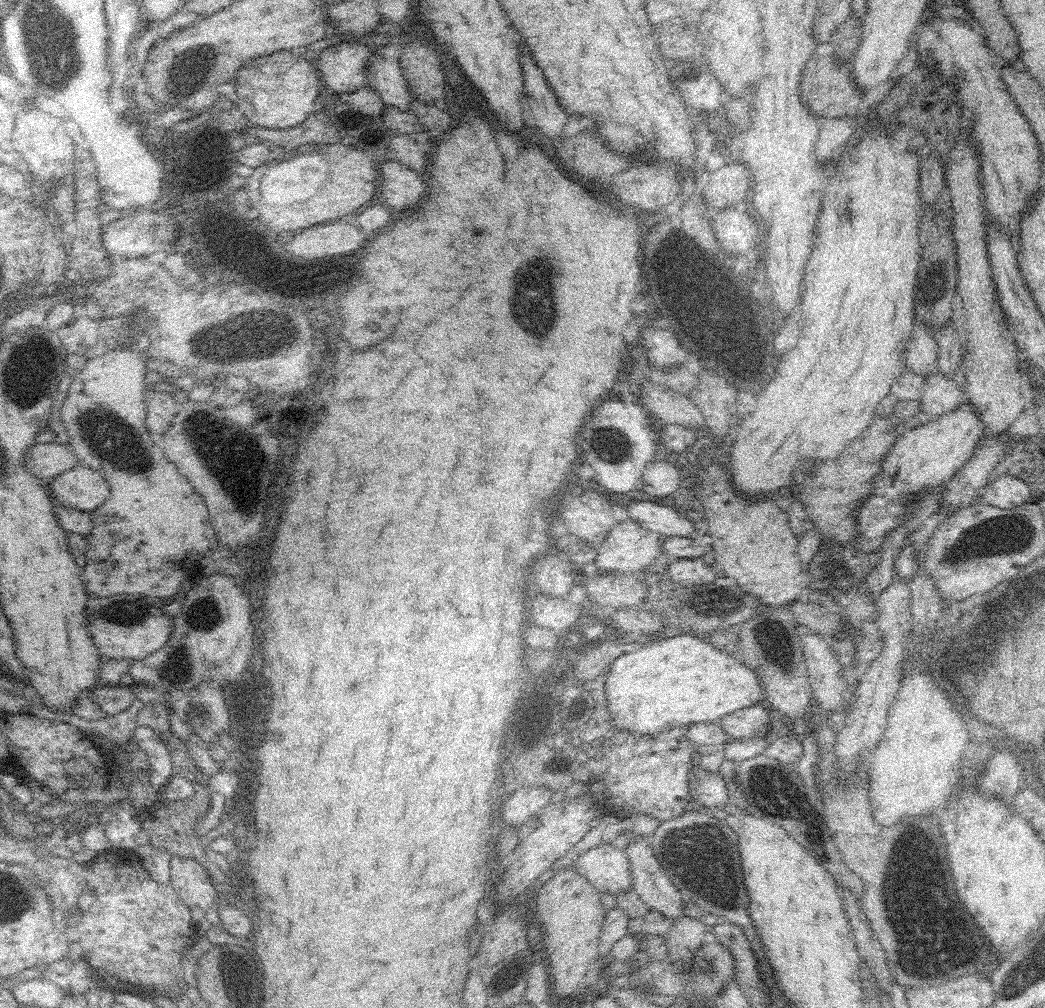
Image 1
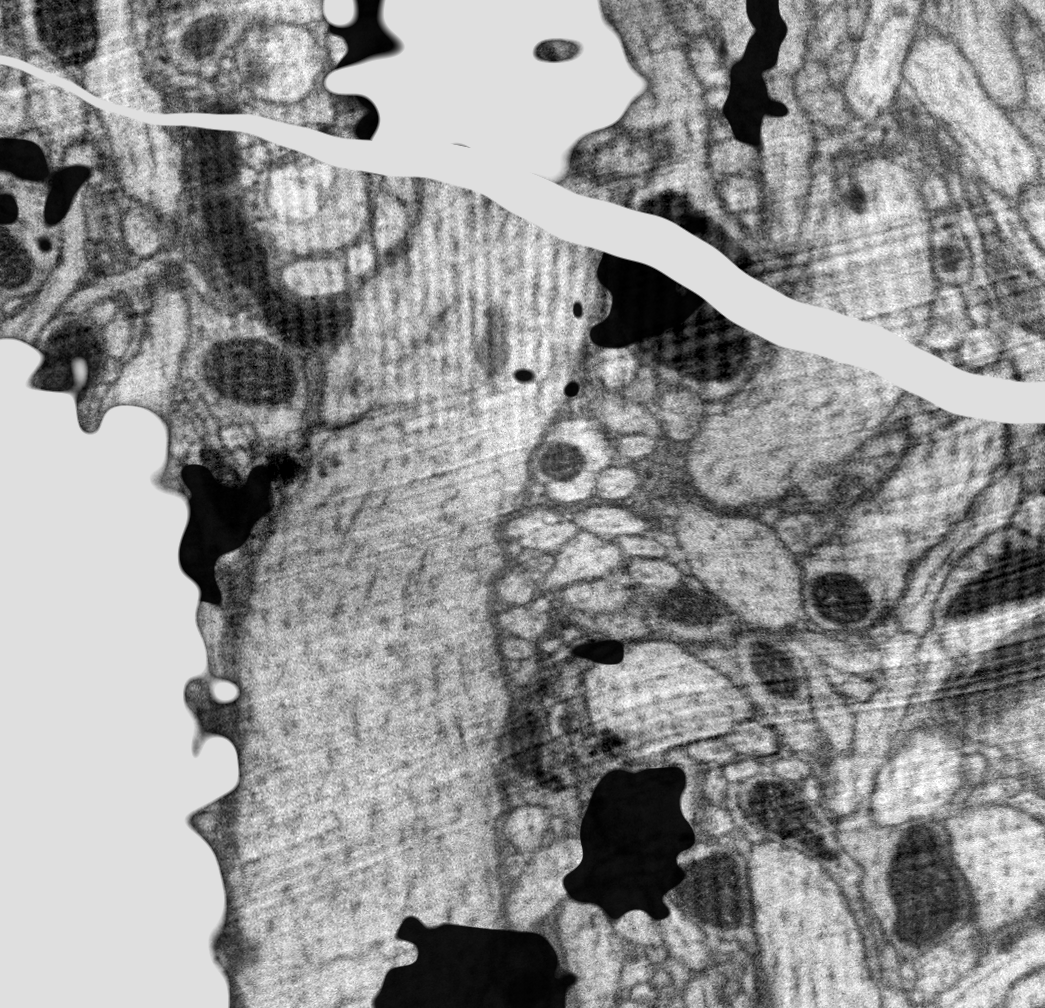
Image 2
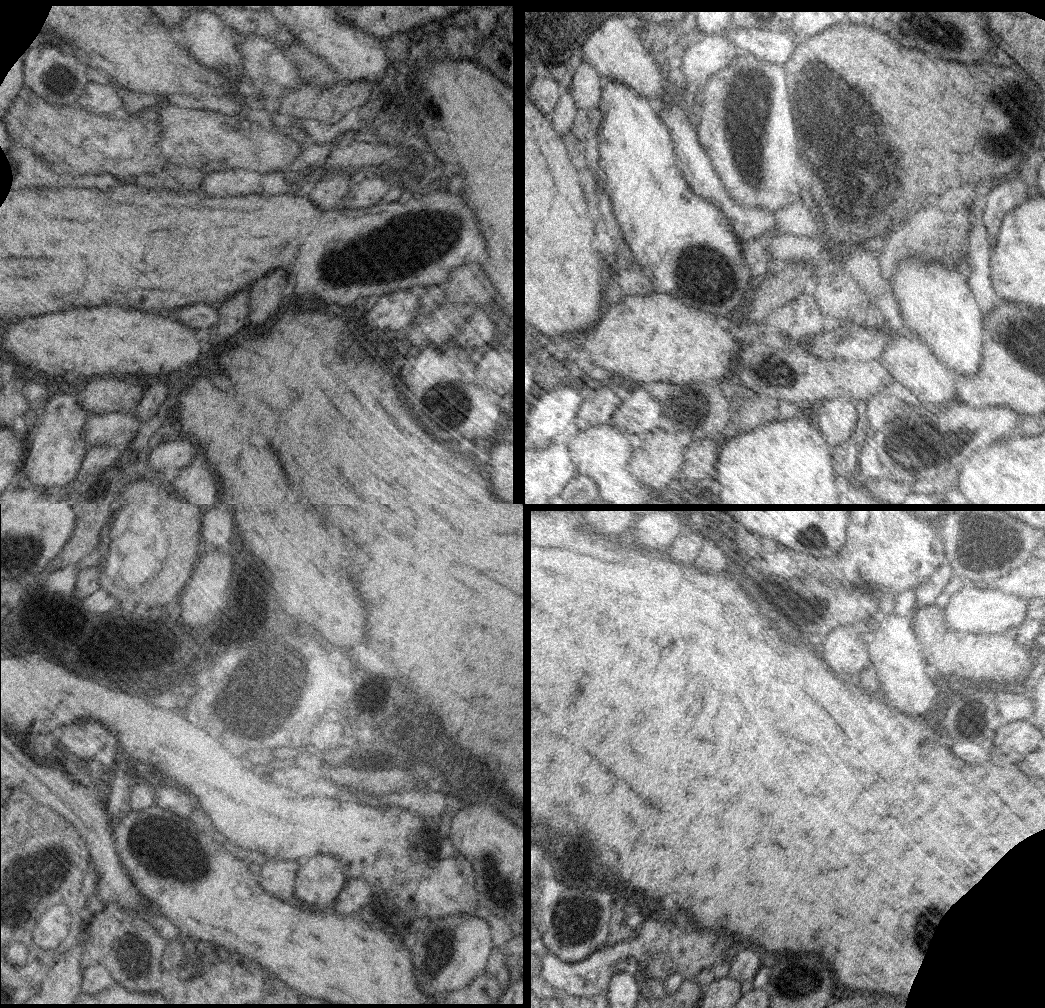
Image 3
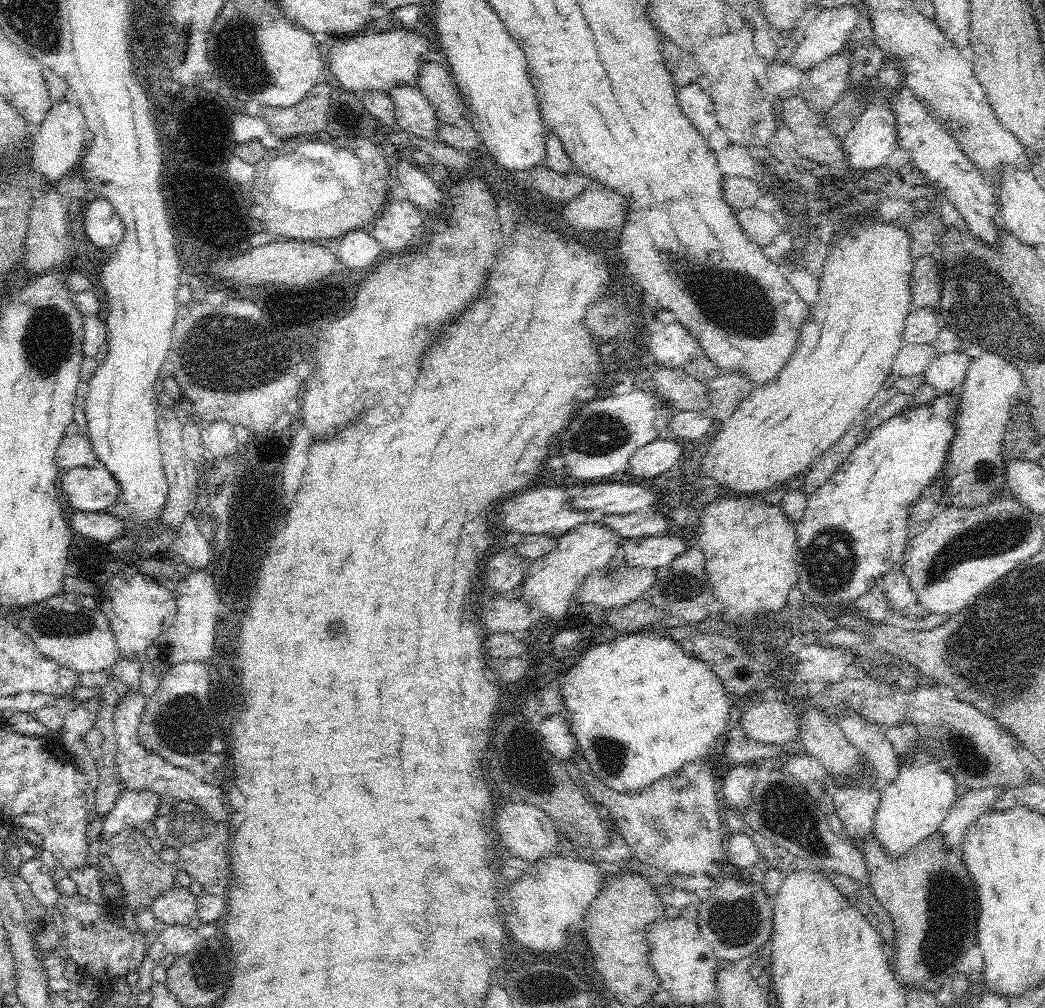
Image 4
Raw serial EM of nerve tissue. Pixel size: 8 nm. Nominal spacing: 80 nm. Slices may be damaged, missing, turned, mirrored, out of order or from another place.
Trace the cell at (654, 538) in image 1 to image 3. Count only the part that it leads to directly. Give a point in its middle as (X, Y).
(600, 451)

